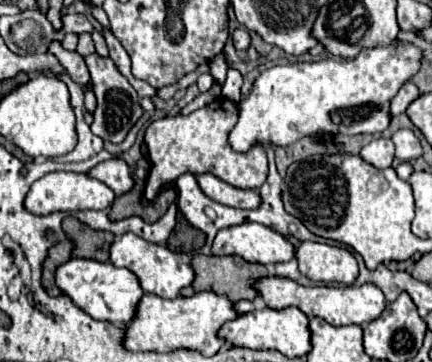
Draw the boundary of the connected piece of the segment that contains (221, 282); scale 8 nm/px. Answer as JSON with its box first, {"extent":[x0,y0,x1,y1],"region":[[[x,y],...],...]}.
{"extent":[191,254,267,302],"region":[[[197,254],[191,258],[191,268],[195,272],[193,290],[213,290],[215,294],[227,296],[231,302],[235,300],[253,300],[257,292],[251,284],[267,276],[263,264],[247,262],[237,256],[203,256]]]}

